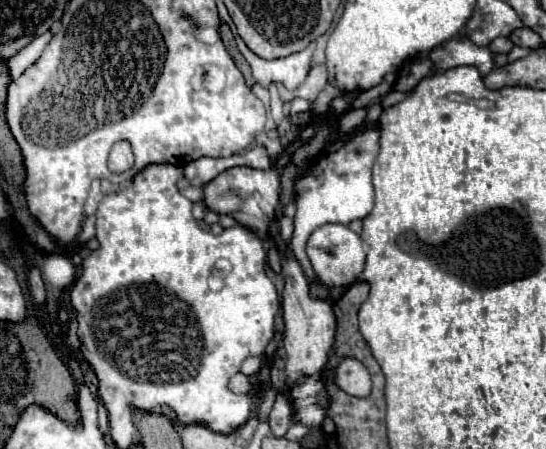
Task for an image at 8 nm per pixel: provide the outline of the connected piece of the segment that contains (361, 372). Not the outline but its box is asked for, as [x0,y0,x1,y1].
[337,358,371,396]

